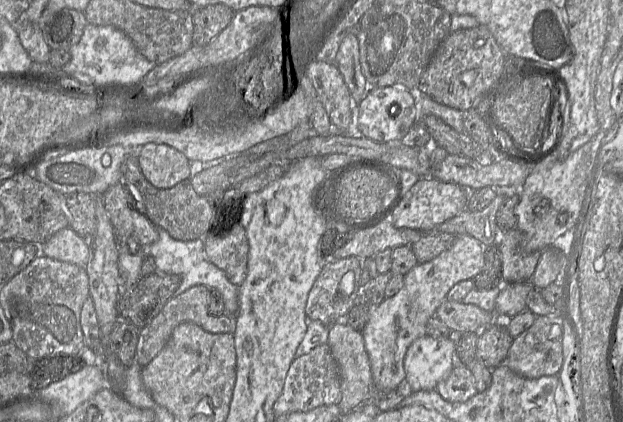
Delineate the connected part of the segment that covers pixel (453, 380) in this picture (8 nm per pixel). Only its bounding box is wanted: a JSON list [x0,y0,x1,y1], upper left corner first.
[436,365,478,402]

